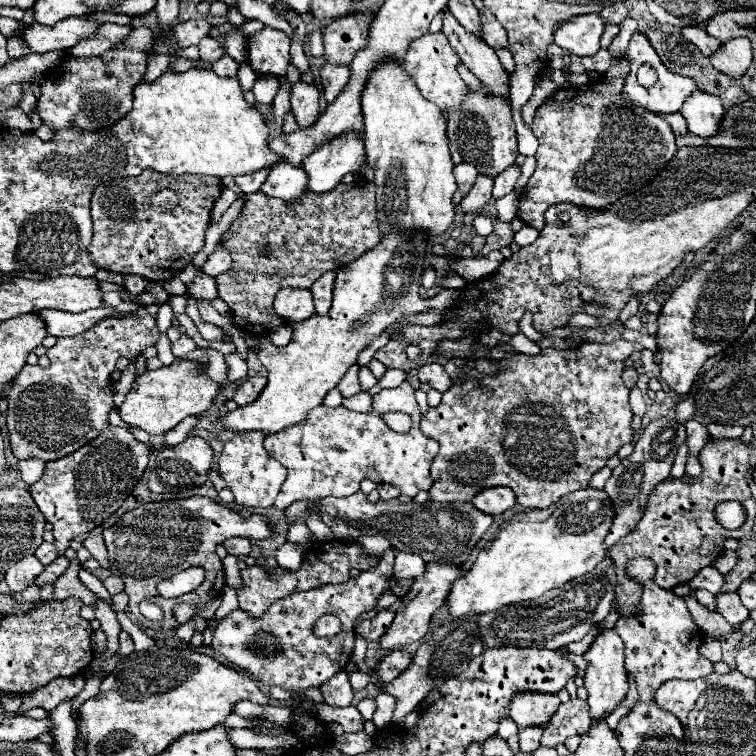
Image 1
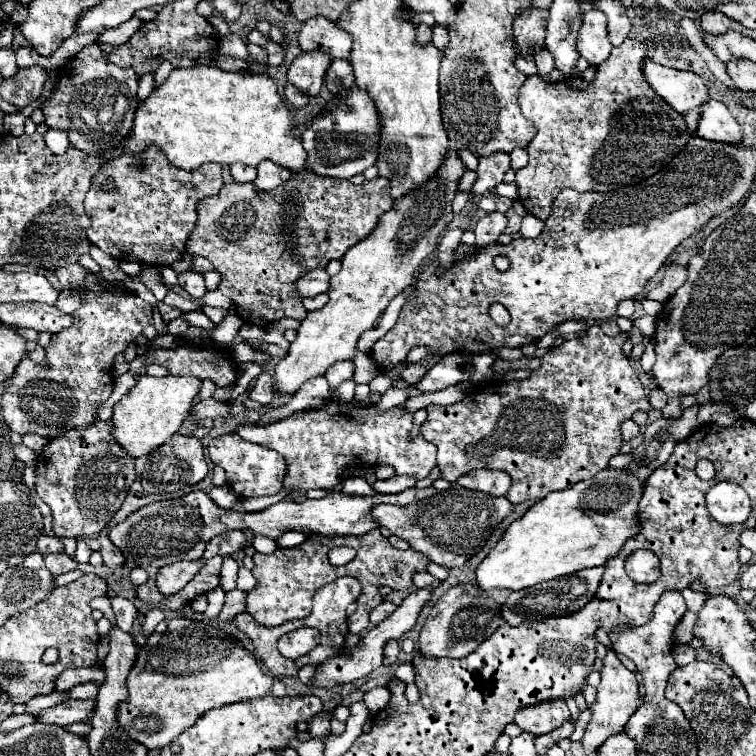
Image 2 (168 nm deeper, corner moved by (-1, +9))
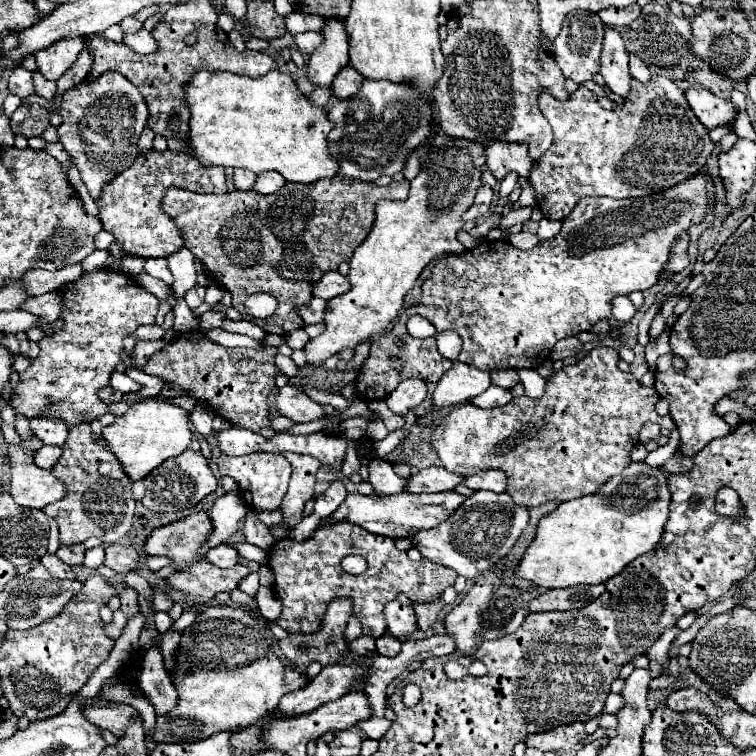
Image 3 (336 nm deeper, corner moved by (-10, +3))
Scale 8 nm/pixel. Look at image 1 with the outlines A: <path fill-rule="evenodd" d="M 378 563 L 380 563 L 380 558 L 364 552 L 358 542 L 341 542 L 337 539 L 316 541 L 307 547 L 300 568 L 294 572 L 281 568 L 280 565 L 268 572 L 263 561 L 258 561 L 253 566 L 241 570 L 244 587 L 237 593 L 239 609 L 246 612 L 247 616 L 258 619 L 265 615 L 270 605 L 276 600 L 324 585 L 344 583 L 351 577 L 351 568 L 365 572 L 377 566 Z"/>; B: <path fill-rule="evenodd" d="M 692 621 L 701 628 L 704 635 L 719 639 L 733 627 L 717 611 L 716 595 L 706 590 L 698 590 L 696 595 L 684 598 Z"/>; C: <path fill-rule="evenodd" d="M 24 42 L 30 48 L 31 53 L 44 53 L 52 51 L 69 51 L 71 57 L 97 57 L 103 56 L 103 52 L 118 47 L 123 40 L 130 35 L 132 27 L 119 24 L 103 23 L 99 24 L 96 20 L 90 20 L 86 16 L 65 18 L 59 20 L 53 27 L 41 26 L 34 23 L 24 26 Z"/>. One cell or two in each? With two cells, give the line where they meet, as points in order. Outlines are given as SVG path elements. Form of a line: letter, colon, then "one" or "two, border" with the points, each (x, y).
A: one
B: two, border (695, 595), (705, 607), (716, 611)
C: two, border (101, 25), (92, 36), (78, 41), (69, 50)

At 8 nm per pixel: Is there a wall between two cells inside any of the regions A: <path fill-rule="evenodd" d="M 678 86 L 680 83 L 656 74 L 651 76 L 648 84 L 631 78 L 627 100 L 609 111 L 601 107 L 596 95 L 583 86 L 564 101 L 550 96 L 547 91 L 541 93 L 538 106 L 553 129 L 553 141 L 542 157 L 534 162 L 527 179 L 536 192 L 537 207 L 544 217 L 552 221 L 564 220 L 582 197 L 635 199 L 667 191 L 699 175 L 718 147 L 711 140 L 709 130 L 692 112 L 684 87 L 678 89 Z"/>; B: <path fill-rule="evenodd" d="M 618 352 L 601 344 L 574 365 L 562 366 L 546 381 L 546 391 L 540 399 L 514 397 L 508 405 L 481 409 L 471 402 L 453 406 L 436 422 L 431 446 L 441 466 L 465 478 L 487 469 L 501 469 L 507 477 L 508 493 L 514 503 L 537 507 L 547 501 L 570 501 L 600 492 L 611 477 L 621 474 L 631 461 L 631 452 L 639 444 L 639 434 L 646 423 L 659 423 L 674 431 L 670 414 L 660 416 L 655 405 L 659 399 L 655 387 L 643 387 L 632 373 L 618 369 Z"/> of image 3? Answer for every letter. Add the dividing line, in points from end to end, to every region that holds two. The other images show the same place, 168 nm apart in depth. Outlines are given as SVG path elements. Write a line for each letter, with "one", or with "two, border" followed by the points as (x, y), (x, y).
A: one
B: one

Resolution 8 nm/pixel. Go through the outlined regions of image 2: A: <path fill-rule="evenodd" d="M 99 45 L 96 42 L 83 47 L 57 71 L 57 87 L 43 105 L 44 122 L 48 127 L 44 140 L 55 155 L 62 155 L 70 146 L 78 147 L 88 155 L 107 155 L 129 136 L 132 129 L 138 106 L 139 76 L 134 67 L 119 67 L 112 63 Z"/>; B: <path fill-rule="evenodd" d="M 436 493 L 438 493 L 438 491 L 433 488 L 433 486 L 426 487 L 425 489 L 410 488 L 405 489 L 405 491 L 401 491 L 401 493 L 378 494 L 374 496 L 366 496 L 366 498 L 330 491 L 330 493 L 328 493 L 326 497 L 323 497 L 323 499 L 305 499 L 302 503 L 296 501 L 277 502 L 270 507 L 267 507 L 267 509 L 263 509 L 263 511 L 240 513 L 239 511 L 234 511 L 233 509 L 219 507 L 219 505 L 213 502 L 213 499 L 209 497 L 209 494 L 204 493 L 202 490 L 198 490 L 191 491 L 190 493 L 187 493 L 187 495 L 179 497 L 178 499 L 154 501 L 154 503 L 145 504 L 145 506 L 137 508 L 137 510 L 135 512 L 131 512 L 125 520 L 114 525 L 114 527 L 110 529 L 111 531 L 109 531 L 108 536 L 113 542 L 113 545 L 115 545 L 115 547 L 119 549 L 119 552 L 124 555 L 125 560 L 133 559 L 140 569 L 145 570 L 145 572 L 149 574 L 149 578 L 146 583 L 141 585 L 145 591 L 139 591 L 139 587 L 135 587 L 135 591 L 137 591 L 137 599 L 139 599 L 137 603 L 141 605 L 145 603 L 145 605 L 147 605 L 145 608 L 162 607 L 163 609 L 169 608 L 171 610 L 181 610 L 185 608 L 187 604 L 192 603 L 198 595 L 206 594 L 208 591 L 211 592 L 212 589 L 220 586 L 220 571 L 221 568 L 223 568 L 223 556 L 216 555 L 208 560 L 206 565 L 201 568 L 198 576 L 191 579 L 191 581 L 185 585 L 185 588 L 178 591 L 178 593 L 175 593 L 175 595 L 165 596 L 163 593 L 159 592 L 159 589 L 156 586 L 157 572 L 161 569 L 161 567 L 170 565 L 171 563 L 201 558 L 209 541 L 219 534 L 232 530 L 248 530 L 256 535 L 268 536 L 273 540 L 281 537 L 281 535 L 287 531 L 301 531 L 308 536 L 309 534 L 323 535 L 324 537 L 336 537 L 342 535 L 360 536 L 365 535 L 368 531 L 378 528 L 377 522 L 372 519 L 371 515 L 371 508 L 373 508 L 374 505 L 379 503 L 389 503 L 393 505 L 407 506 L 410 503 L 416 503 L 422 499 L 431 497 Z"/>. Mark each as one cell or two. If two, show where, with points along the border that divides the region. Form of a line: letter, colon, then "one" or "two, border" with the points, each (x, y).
A: two, border (48, 128), (61, 128), (64, 130), (67, 133), (70, 145)
B: one

